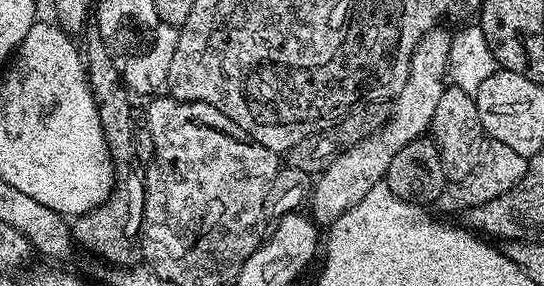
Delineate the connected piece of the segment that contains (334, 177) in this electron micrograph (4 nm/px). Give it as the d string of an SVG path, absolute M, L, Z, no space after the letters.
M444 26L431 28L422 38L422 42L418 42L418 46L410 58L410 74L406 74L406 86L402 86L402 90L394 97L392 117L381 126L380 131L370 134L365 140L360 140L342 154L338 154L338 158L334 158L334 162L330 162L330 166L326 166L323 172L315 177L310 188L310 205L312 204L310 215L317 225L331 226L335 224L336 219L342 214L346 214L346 210L369 199L377 191L375 188L379 184L381 187L382 181L387 177L390 161L394 159L394 154L398 154L398 150L402 150L402 146L421 139L431 129L434 110L438 110L438 98L442 98L446 87L451 41L452 32L449 29L444 29Z

